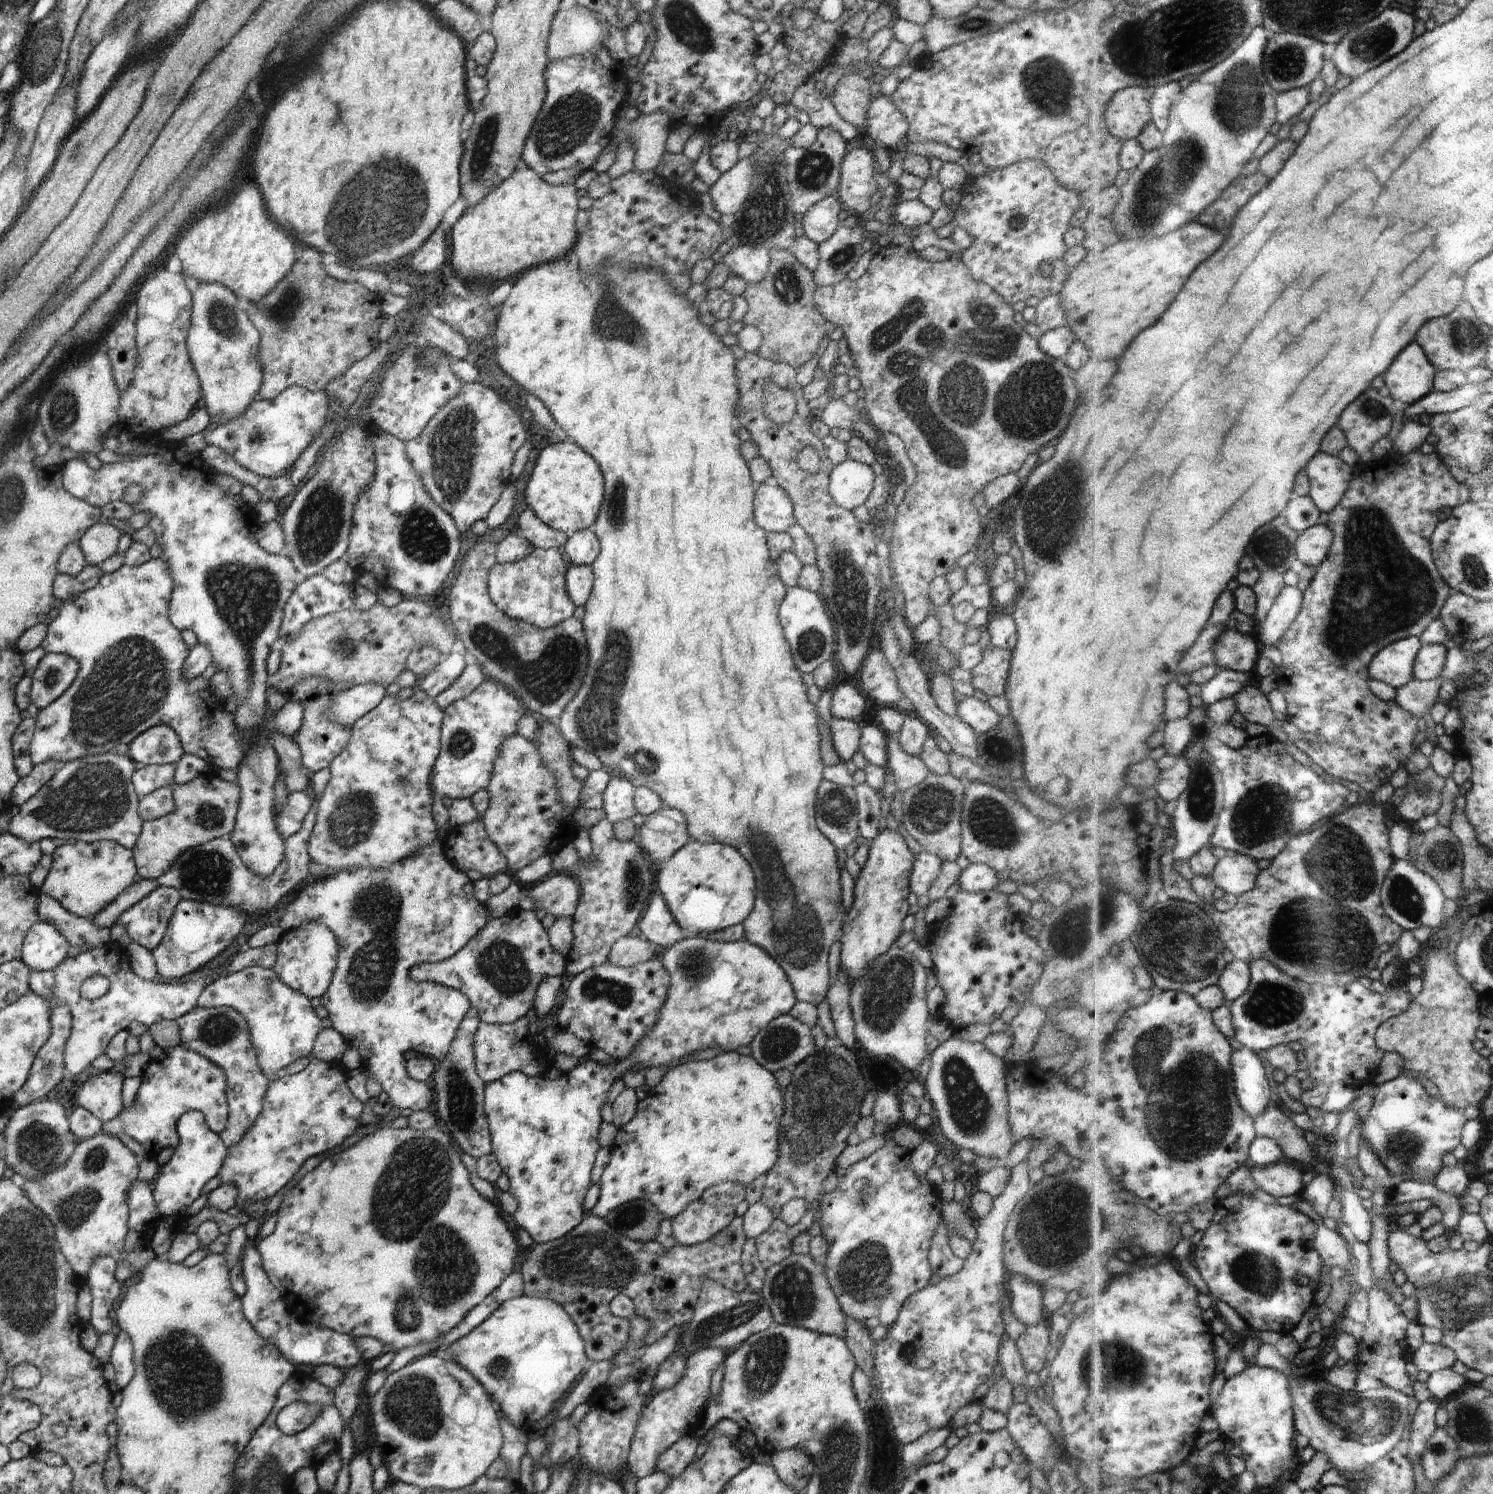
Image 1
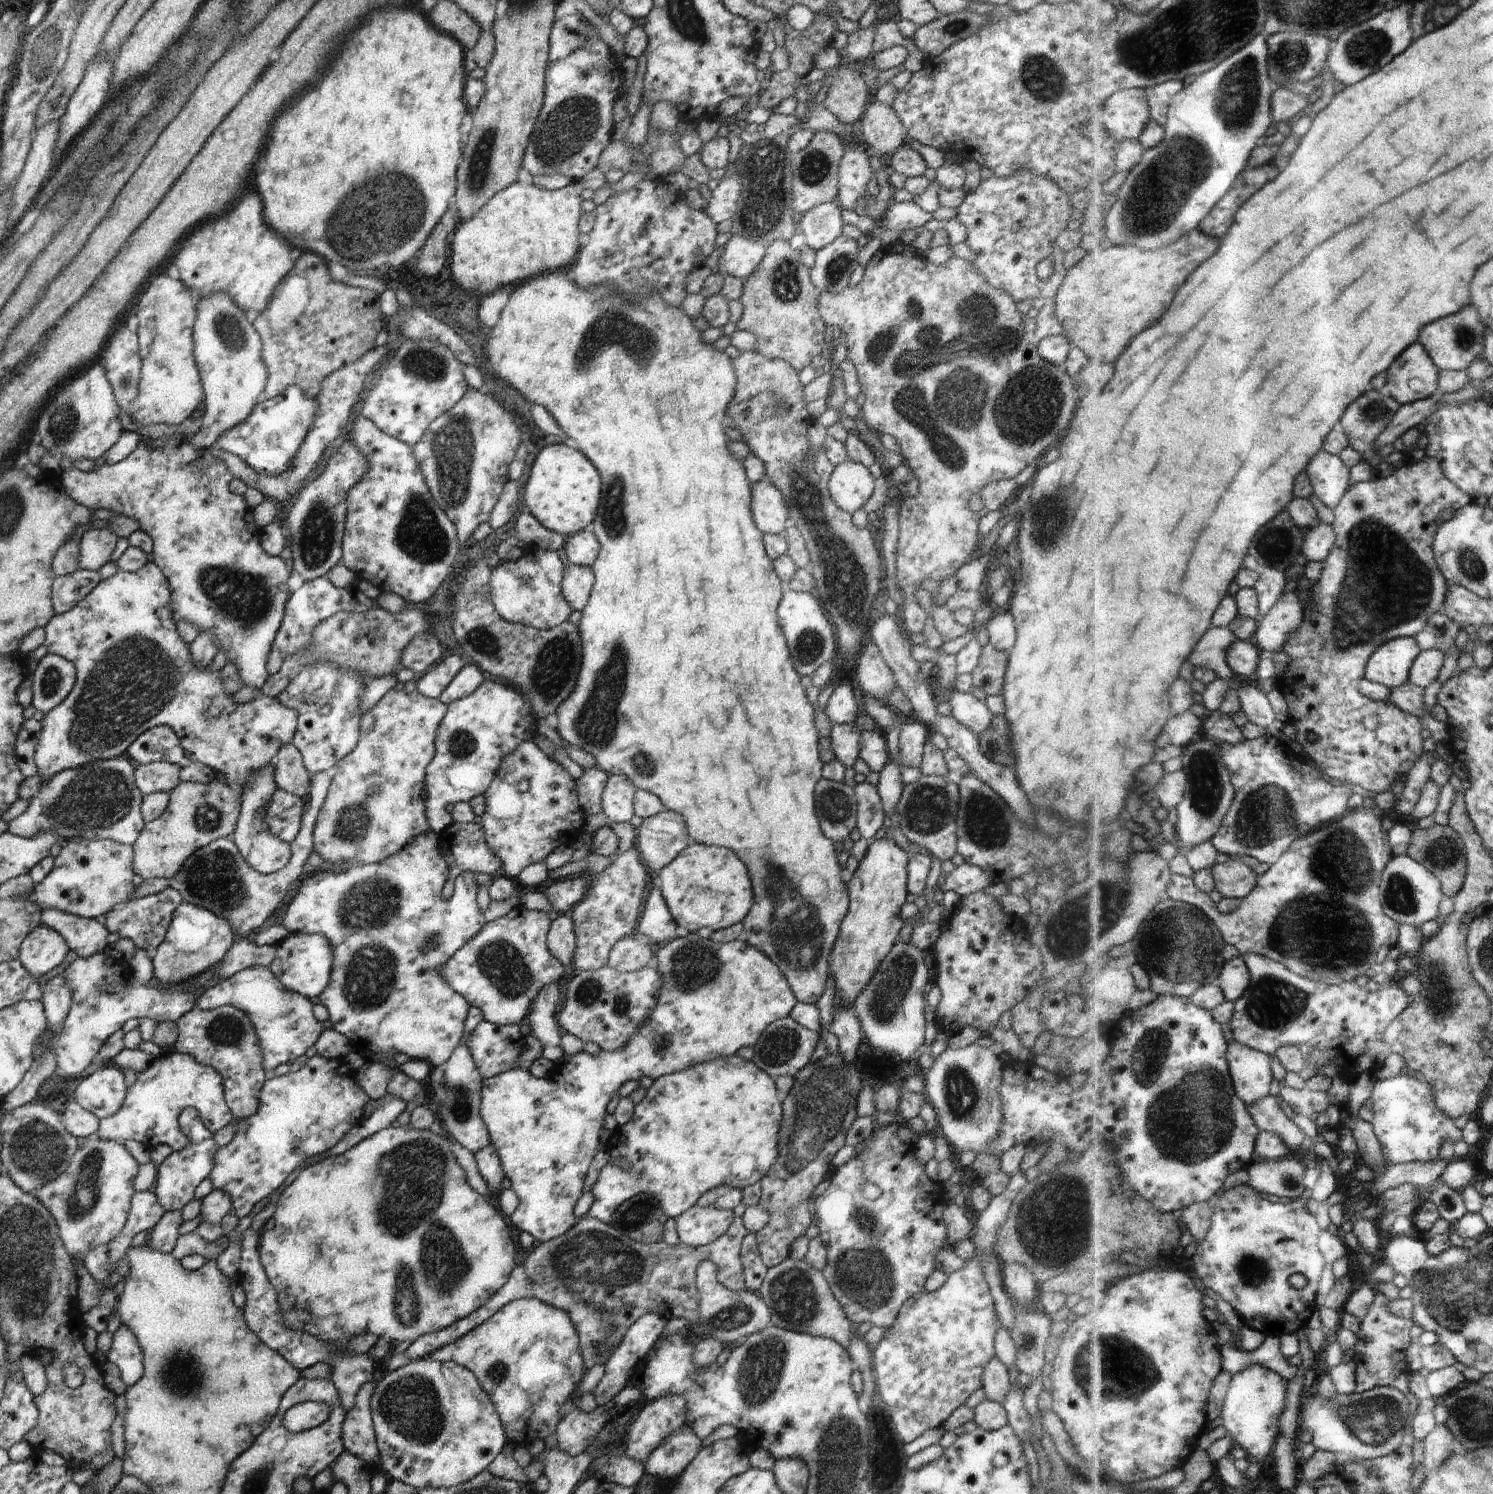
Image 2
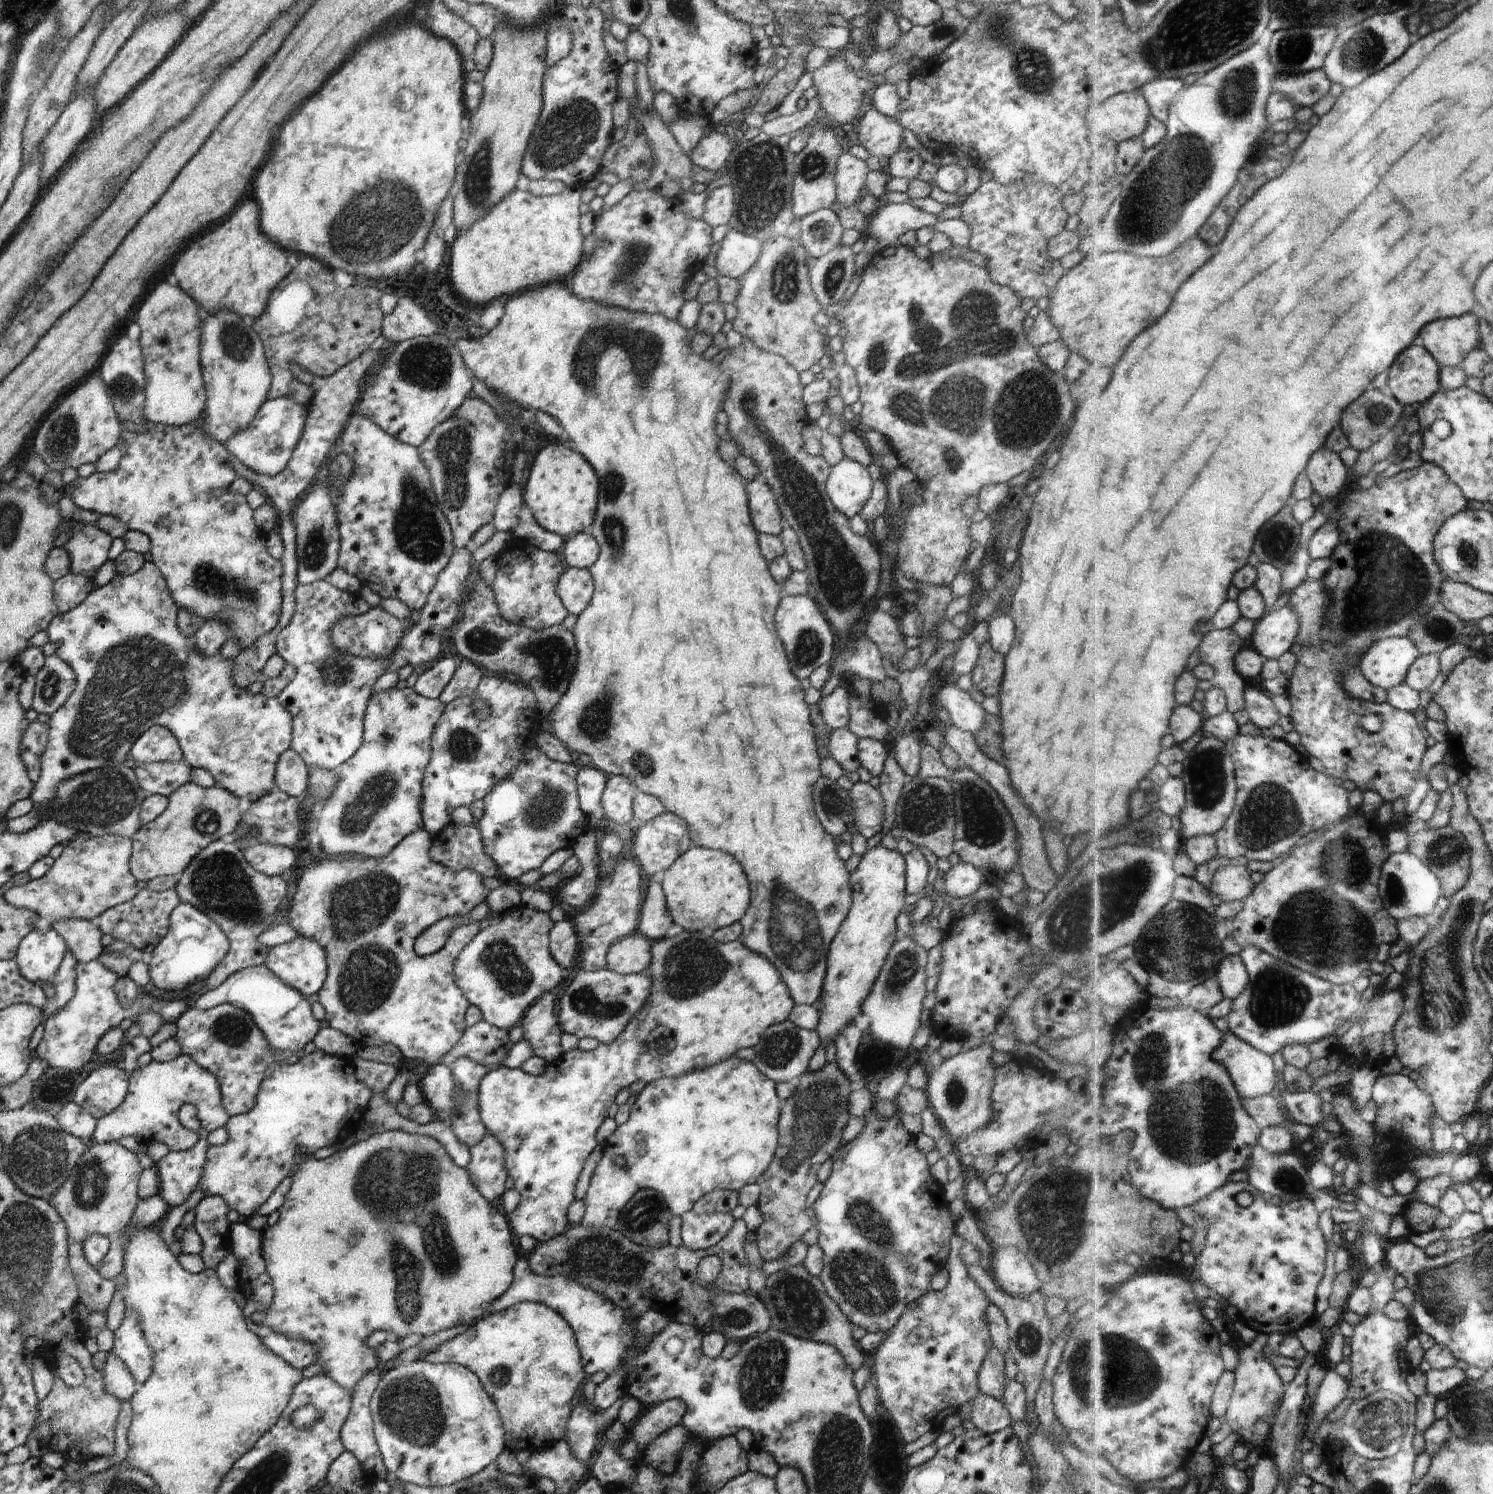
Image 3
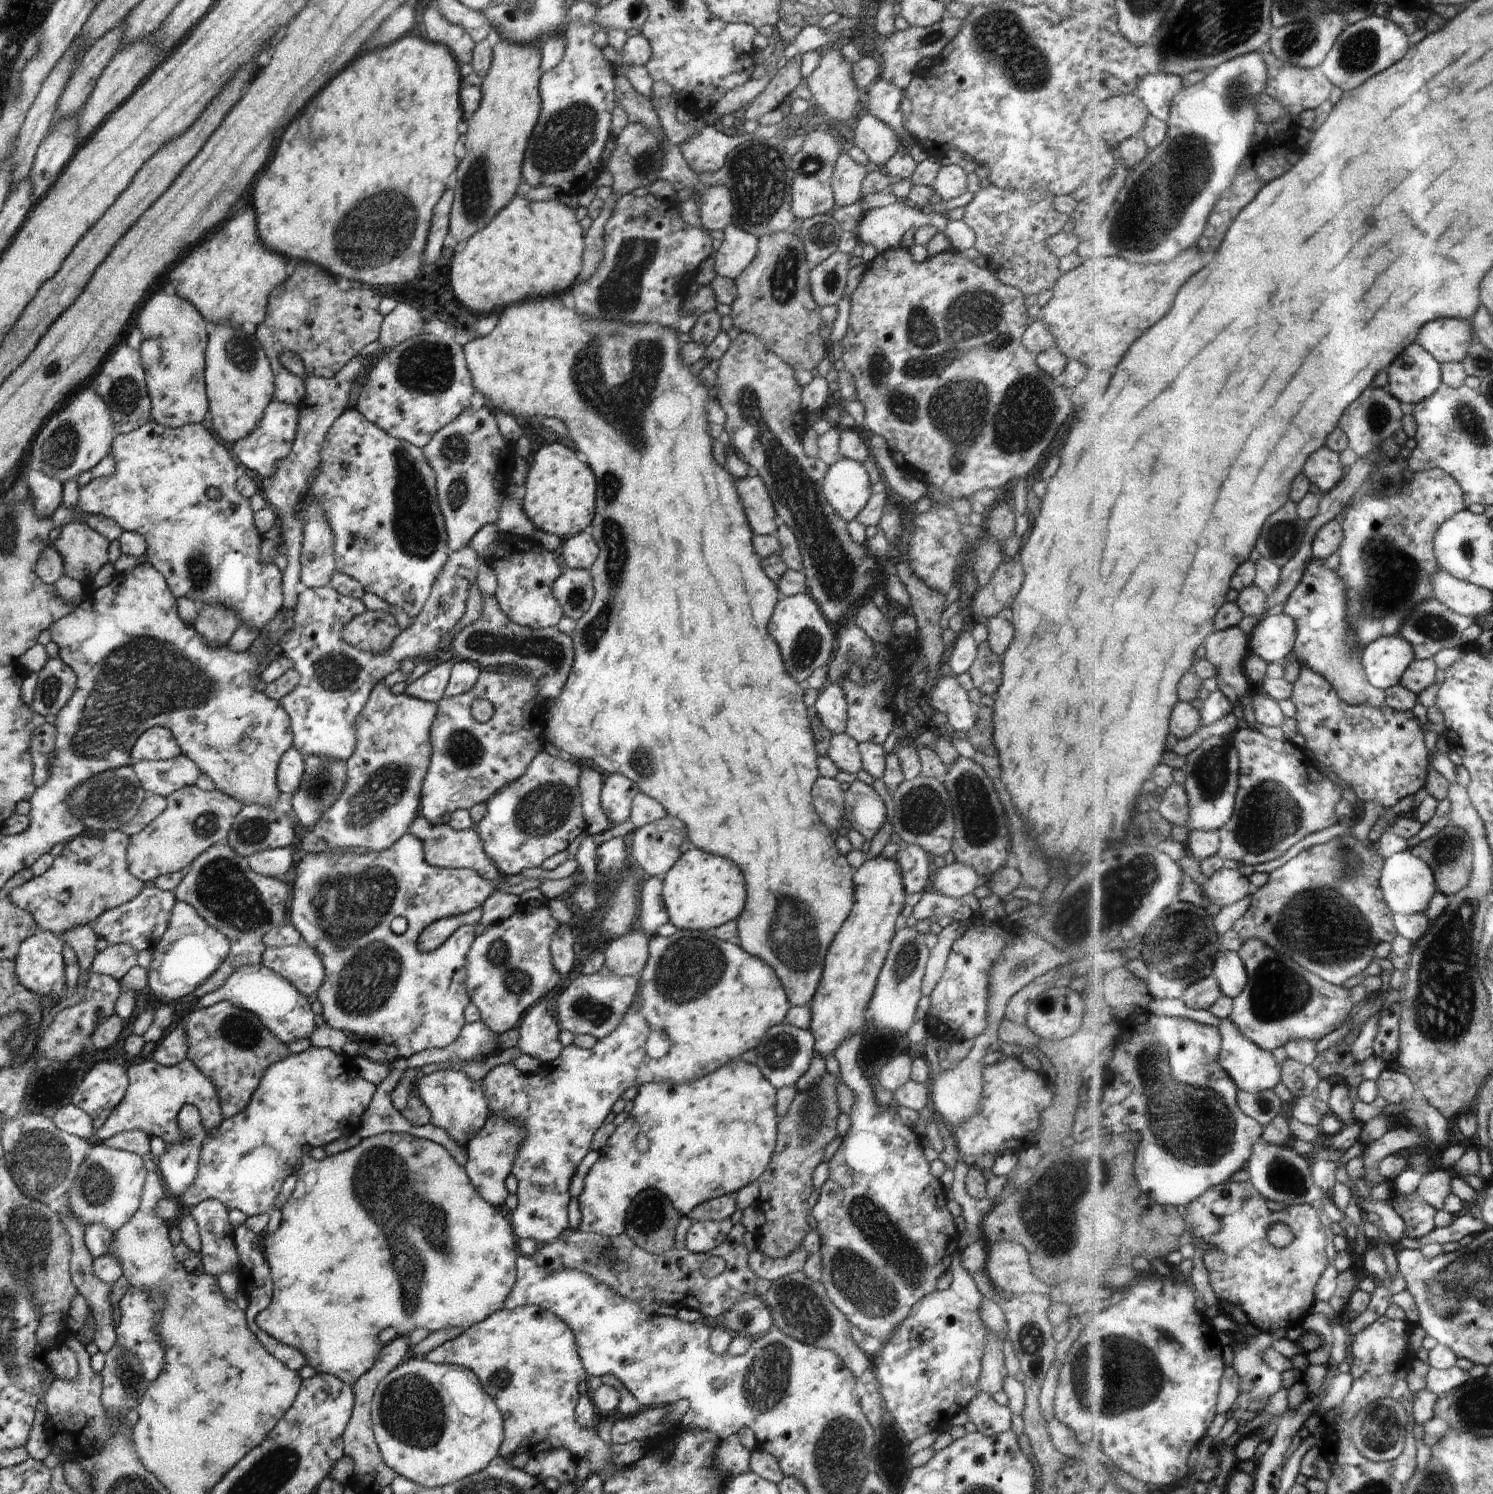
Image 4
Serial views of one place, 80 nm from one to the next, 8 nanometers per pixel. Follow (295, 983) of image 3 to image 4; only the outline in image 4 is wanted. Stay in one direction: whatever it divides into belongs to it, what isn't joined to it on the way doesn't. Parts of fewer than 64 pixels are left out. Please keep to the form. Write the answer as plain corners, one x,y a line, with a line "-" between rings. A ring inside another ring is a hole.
304,942
293,947
267,947
260,964
281,974
307,997
320,988
325,975
319,954

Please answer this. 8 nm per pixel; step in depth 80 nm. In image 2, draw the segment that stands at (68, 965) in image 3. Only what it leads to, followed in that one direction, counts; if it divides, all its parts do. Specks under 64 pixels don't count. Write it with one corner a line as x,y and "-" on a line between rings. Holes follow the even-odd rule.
58,974
53,980
47,982
46,986
40,986
40,988
43,994
41,1003
49,1030
52,1035
57,1035
63,1027
71,1005
72,993
65,981
65,974

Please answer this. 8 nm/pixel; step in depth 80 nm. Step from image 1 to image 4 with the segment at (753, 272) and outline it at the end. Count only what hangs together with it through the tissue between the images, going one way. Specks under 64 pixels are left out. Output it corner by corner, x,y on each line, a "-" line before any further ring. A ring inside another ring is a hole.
732,222
723,232
724,240
715,255
714,270
716,275
734,280
756,256
758,239

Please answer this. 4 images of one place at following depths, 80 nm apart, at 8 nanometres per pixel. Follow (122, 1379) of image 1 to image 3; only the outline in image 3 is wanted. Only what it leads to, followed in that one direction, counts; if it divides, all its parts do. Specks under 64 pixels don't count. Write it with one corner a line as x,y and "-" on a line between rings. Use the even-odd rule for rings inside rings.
132,1309
125,1312
124,1319
120,1327
114,1332
114,1346
110,1353
114,1353
117,1359
120,1359
126,1368
131,1372
136,1382
143,1385
148,1377
153,1373
153,1350
144,1338
140,1319
137,1319
137,1314

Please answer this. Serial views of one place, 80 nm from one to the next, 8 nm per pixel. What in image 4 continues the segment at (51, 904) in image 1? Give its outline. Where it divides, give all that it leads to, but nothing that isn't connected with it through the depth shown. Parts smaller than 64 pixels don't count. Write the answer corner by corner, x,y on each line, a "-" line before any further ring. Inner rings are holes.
80,925
67,930
61,936
66,945
70,946
78,957
78,964
82,972
88,971
93,965
93,960
98,954
96,941
99,939
93,928
88,925

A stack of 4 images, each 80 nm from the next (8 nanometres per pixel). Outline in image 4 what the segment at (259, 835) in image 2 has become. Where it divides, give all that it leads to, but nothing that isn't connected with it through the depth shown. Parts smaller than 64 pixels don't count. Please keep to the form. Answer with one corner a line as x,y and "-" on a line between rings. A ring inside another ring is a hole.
288,847
265,850
250,855
246,860
256,874
275,879
283,879
294,862

